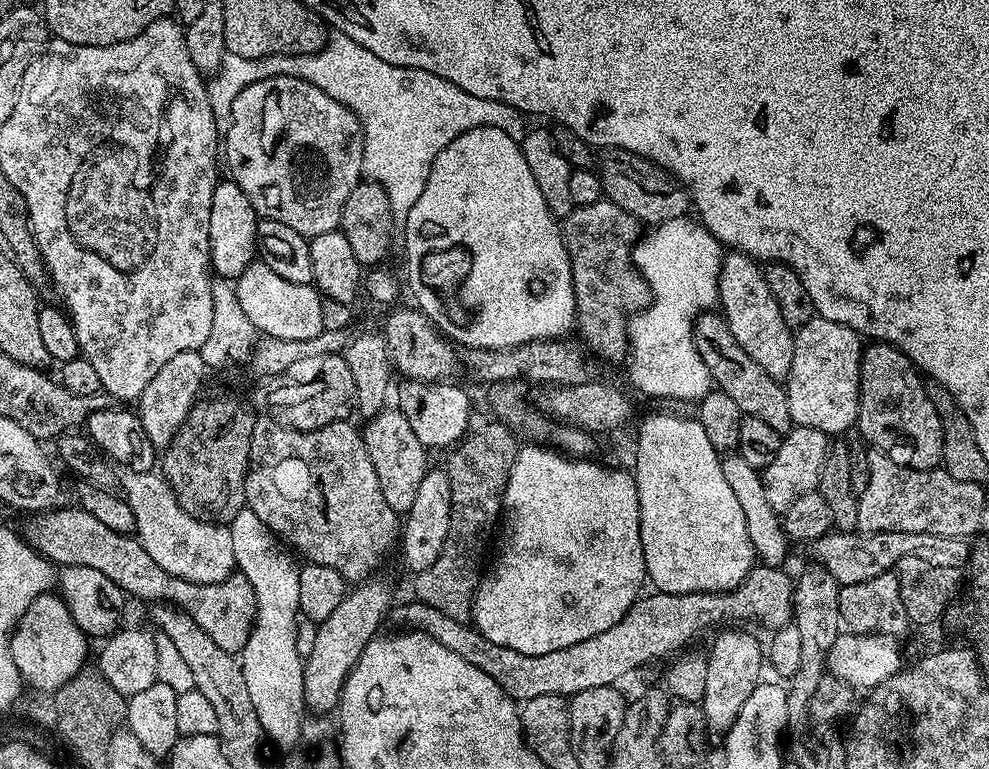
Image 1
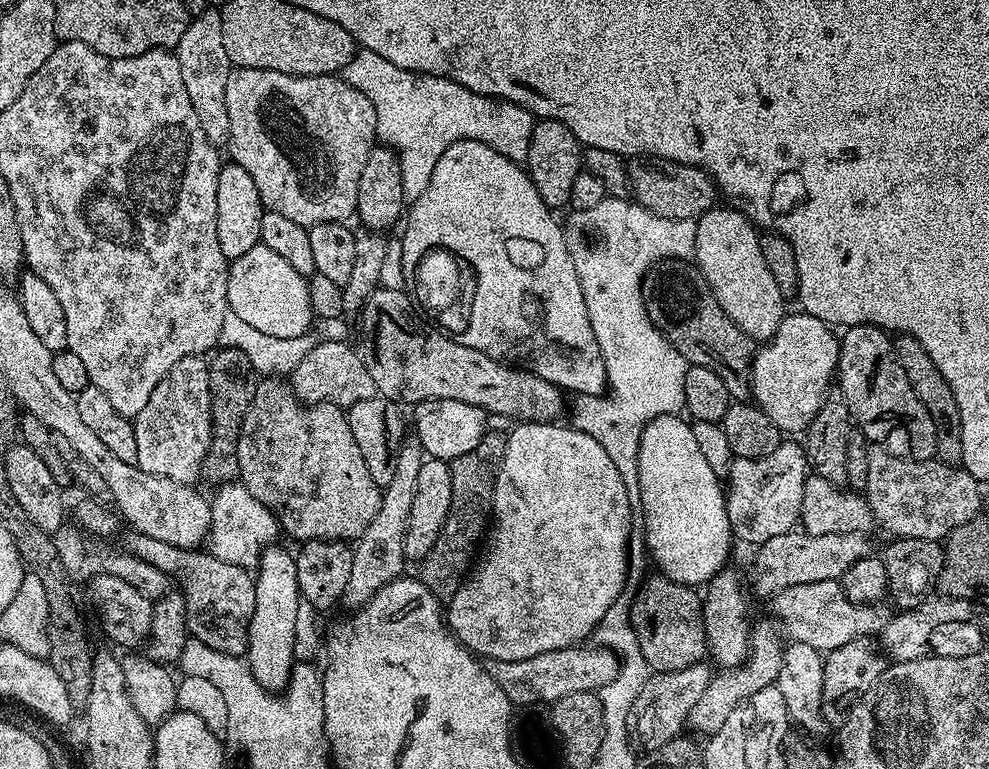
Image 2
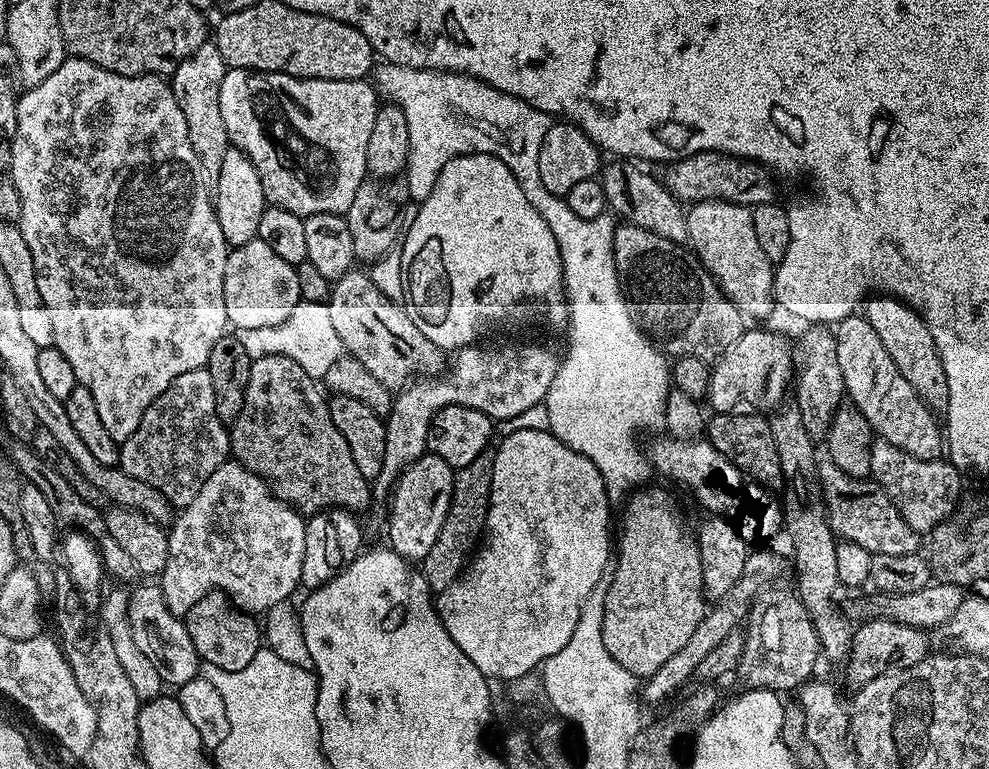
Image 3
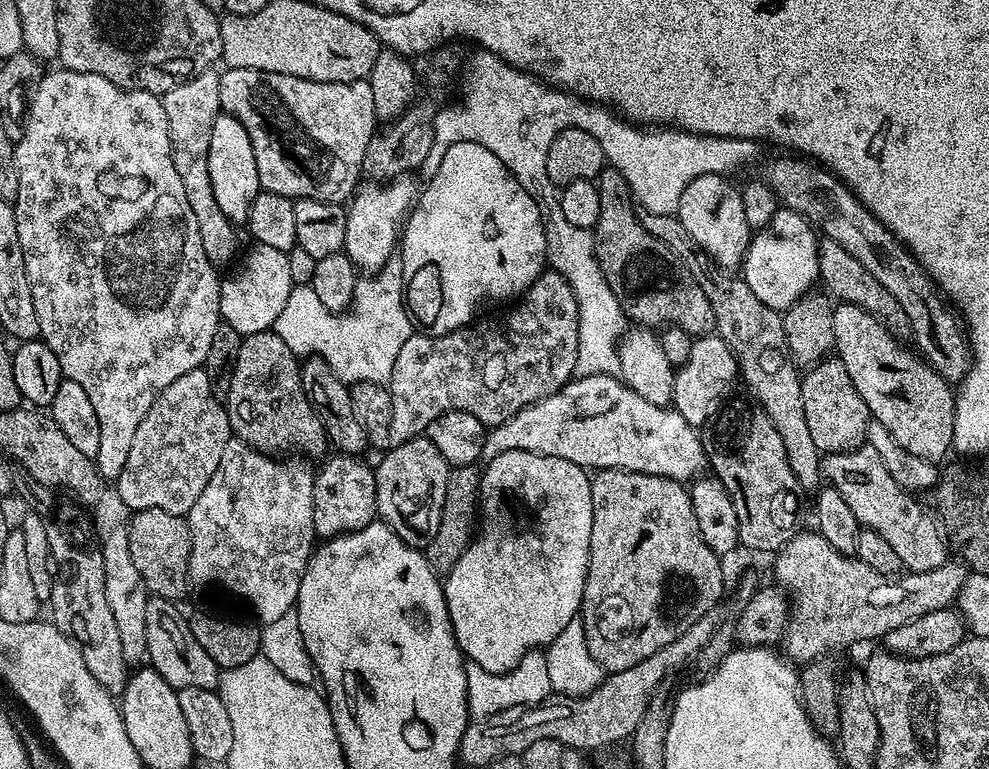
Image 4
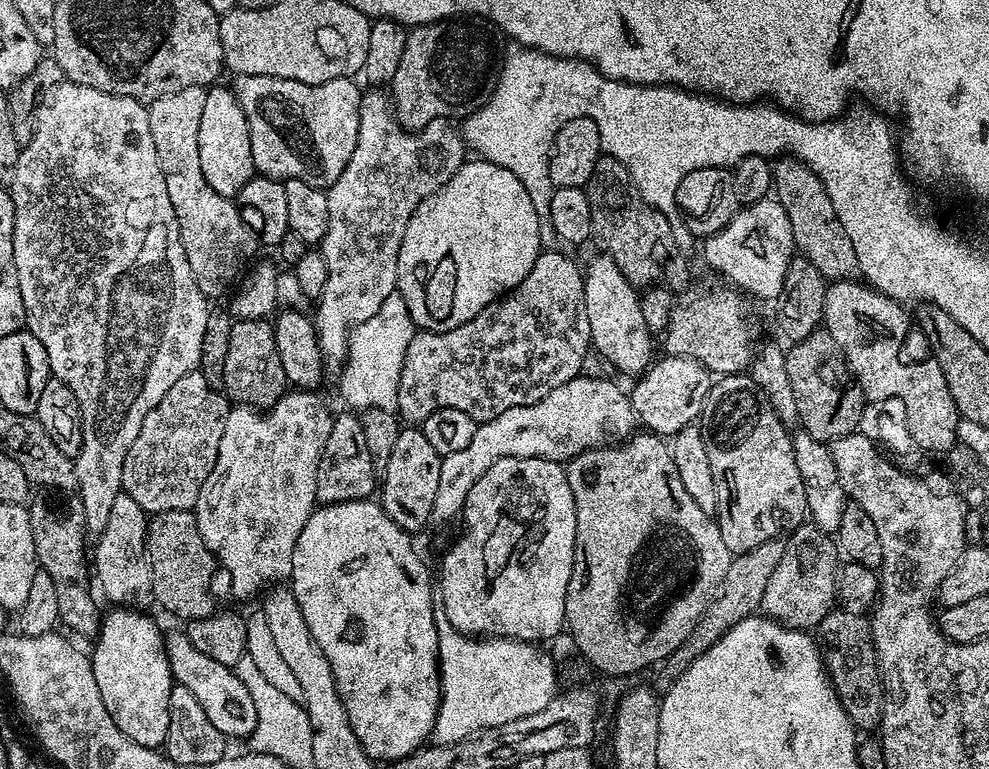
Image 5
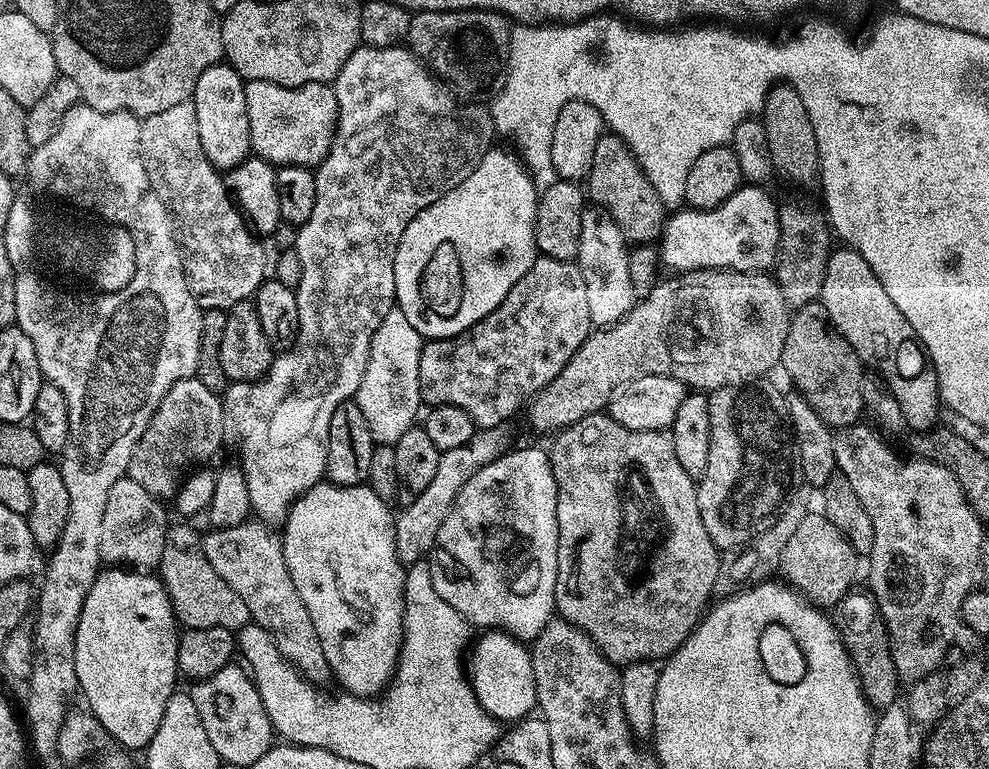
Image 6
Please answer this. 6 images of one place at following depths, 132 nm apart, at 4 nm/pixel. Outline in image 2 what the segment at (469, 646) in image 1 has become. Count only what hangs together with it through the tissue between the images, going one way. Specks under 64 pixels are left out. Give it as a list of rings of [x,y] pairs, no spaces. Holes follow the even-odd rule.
[[[839,580],[802,582],[802,586],[790,586],[771,597],[770,604],[783,635],[789,641],[805,643],[821,654],[838,650],[838,646],[846,646],[846,642],[879,637],[886,622],[890,622],[894,615],[893,609],[884,602],[874,604],[850,602]],[[573,646],[549,650],[536,654],[532,658],[521,661],[498,661],[489,659],[486,670],[498,686],[510,698],[514,706],[520,704],[544,704],[550,706],[558,698],[566,698],[566,694],[579,692],[599,693],[600,688],[614,680],[619,672],[620,661],[617,655],[608,648],[591,646]]]

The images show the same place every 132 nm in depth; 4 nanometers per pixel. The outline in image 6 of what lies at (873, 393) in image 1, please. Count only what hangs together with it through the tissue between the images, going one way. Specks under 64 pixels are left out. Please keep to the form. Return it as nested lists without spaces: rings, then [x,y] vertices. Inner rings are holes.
[[[840,246],[829,255],[819,303],[824,305],[832,327],[838,330],[838,334],[842,334],[842,338],[846,338],[846,342],[850,342],[861,364],[869,369],[877,368],[872,370],[883,377],[888,391],[894,394],[894,398],[898,398],[898,406],[902,406],[905,425],[918,432],[927,432],[929,428],[937,427],[942,401],[936,374],[925,370],[917,376],[900,376],[896,355],[908,339],[913,339],[914,333],[902,310],[898,310],[898,306],[894,306],[894,301],[890,299],[890,294],[882,290],[882,282],[878,282],[874,270],[870,270],[870,262],[866,262],[860,252]]]

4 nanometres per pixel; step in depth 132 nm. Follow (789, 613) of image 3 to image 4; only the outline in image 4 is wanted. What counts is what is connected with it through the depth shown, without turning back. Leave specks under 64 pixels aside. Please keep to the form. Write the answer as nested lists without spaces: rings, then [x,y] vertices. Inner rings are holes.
[[[800,530],[791,536],[775,553],[776,565],[772,568],[776,575],[775,583],[790,597],[792,607],[782,648],[787,659],[800,666],[827,657],[835,644],[860,644],[863,640],[876,640],[879,636],[881,639],[887,637],[890,630],[898,630],[898,626],[906,626],[906,622],[922,618],[922,614],[949,607],[970,575],[967,564],[956,558],[948,558],[942,566],[931,568],[928,572],[908,572],[899,579],[883,576],[878,574],[878,570],[870,570],[870,566],[856,559],[855,555],[847,556],[834,550],[834,546],[822,538],[819,530],[811,531]]]

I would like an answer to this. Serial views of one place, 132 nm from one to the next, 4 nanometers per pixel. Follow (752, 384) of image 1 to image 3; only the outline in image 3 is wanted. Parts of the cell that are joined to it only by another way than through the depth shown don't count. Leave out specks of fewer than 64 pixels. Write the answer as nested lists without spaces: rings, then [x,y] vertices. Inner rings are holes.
[[[624,222],[612,233],[612,253],[616,272],[620,276],[620,290],[624,294],[624,301],[628,303],[628,308],[641,332],[661,352],[672,358],[693,356],[712,362],[726,350],[726,346],[734,346],[734,342],[742,338],[746,331],[746,317],[736,309],[734,302],[724,297],[723,290],[696,259],[695,252],[658,234]]]

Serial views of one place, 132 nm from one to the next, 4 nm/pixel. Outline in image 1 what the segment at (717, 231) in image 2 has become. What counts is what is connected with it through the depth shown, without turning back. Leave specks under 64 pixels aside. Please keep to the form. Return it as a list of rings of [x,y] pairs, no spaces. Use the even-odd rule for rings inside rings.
[[[729,251],[720,265],[720,281],[718,282],[720,298],[719,311],[728,323],[730,334],[734,334],[738,346],[766,370],[778,382],[787,377],[790,362],[794,362],[793,329],[782,322],[782,313],[778,310],[778,302],[774,302],[774,294],[770,294],[770,286],[766,286],[766,278],[761,265],[744,252]]]

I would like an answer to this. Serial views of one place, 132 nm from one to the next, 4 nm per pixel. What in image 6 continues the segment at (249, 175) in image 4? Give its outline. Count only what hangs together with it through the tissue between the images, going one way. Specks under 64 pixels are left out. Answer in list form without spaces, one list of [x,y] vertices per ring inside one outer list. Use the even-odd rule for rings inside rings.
[[[221,62],[202,70],[202,78],[198,78],[192,91],[192,105],[198,114],[198,138],[202,138],[202,150],[206,150],[206,158],[217,170],[238,166],[252,152],[245,83],[231,64]]]

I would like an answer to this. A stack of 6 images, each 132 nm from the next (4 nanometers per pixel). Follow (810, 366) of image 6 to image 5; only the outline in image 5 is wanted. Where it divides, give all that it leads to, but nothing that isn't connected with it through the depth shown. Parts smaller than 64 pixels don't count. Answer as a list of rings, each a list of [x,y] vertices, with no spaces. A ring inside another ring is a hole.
[[[821,326],[806,338],[795,341],[787,349],[784,361],[786,375],[790,377],[790,390],[798,402],[798,424],[814,438],[831,442],[857,431],[864,413],[866,397],[852,375],[850,366],[827,328]]]

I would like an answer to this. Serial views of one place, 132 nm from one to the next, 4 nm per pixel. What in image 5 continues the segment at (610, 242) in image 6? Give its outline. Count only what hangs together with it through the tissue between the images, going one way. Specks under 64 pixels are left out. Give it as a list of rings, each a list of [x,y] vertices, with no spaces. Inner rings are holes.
[[[599,254],[589,262],[584,273],[584,301],[586,302],[586,318],[590,318],[591,347],[596,348],[617,368],[631,378],[639,377],[648,371],[653,363],[652,340],[654,333],[646,326],[642,318],[642,306],[637,289],[633,288],[618,270],[614,258],[607,254]]]

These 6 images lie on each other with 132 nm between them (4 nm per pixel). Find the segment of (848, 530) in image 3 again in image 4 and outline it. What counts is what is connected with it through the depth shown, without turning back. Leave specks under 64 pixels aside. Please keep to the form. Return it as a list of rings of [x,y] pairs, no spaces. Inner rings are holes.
[[[856,448],[853,452],[830,452],[822,460],[822,476],[842,494],[846,506],[854,510],[861,526],[874,530],[894,546],[908,572],[928,572],[942,566],[946,559],[946,540],[937,521],[919,504],[913,493],[905,492],[890,478],[886,462],[878,458],[878,450]]]

